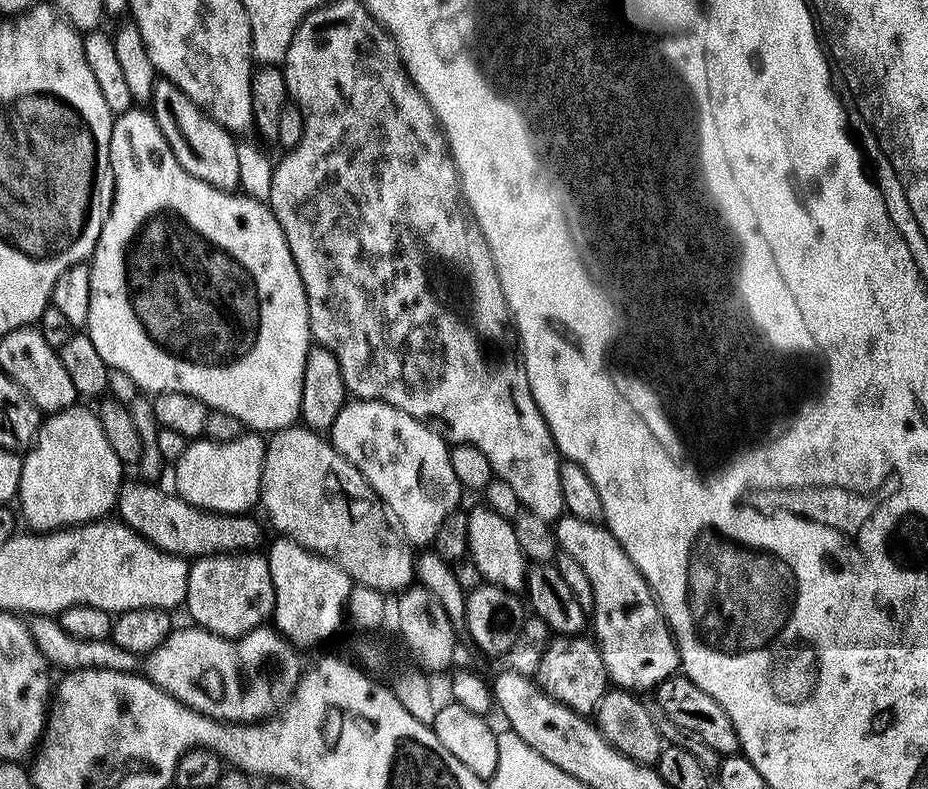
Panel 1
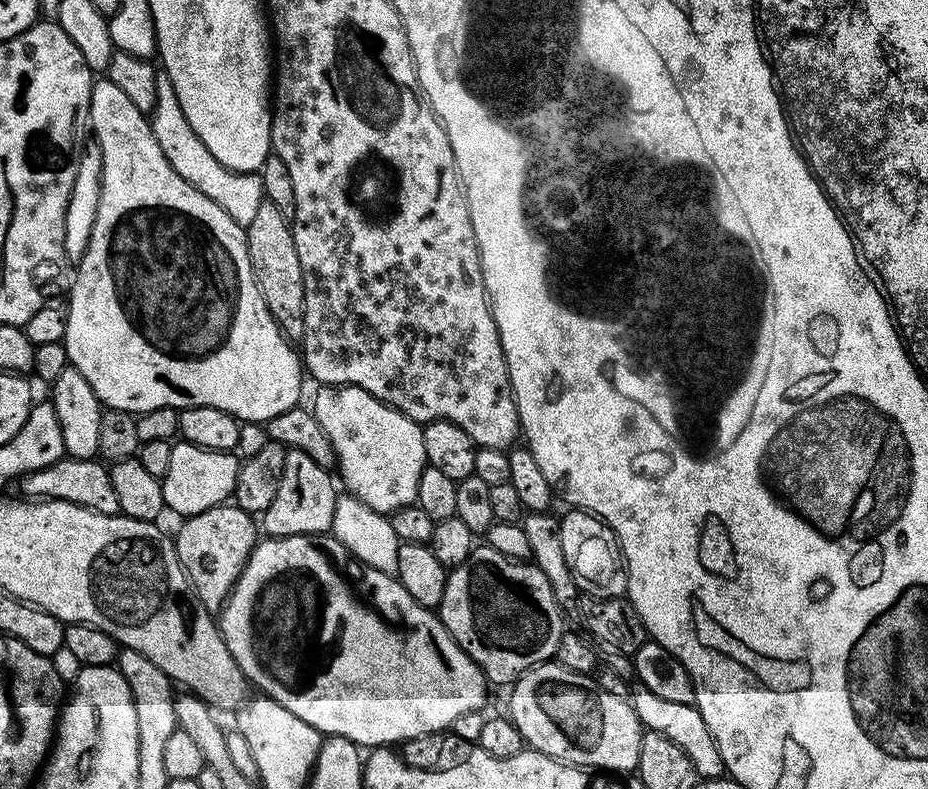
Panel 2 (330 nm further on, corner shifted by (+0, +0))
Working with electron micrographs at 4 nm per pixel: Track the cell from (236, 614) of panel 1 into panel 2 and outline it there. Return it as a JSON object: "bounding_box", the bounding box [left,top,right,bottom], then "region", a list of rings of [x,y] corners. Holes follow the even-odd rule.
{"bounding_box":[174,502,258,613],"region":[[[225,502],[197,516],[187,517],[174,532],[174,543],[180,564],[200,605],[210,613],[219,613],[234,590],[252,549],[258,543],[258,524],[253,513],[244,512],[235,503]]]}

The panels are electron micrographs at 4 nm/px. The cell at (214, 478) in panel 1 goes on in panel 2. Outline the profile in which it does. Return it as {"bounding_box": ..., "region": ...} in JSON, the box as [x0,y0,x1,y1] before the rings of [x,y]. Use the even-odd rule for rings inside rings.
{"bounding_box":[162,442,241,518],"region":[[[187,442],[173,443],[170,470],[166,470],[162,477],[165,505],[171,511],[173,508],[180,518],[197,516],[216,508],[235,493],[240,466],[241,461],[233,453],[211,452]]]}

